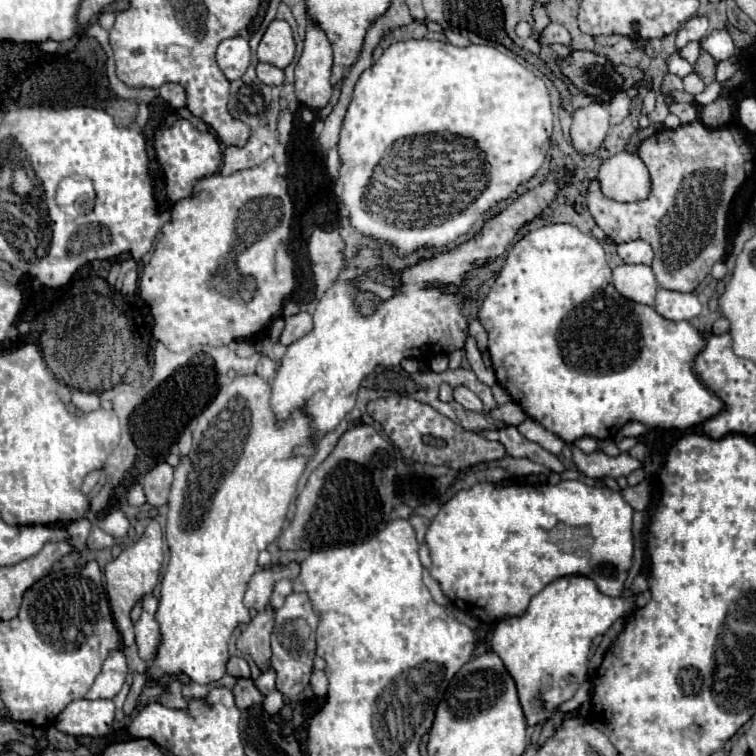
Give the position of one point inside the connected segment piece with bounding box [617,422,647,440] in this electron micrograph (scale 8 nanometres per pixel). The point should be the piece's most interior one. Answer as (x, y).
(634, 429)

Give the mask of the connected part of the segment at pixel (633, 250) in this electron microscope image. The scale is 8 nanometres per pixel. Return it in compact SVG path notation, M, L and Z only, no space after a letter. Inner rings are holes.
M633 240L633 242L617 246L617 254L623 258L625 264L645 264L645 266L651 266L651 262L653 262L653 250L643 240Z

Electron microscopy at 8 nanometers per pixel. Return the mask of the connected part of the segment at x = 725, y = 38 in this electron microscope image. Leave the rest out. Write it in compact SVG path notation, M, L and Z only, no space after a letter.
M713 30L711 34L707 34L707 38L701 40L701 48L709 52L715 58L715 62L727 60L736 53L736 47L727 30Z

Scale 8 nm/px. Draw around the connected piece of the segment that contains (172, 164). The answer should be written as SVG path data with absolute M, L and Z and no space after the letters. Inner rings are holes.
M177 120L171 128L159 130L155 134L155 150L157 150L157 160L165 172L167 196L173 202L189 196L189 192L197 180L201 180L209 174L221 174L219 172L219 164L221 164L221 156L223 156L221 144L213 136L213 132L201 134L187 120ZM215 170L217 170L216 173Z

